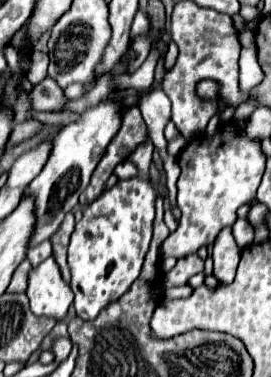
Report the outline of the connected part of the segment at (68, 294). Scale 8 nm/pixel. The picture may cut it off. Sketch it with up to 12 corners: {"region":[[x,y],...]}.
{"region":[[55,258],[29,274],[27,296],[37,316],[63,320],[73,290]]}

